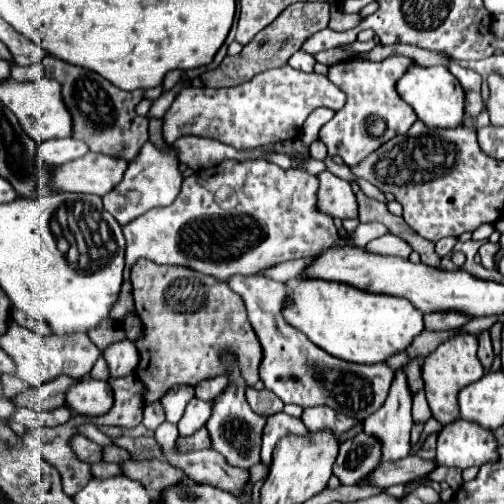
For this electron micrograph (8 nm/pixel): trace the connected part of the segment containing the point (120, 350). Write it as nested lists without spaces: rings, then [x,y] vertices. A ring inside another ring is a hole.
[[[122,340],[122,342],[116,342],[114,346],[108,346],[108,350],[104,350],[102,356],[108,362],[110,378],[122,378],[122,376],[134,374],[140,362],[140,354],[130,340]]]

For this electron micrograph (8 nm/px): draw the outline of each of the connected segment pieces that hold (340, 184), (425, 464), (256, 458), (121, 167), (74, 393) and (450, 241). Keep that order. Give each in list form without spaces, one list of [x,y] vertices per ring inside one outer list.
[[[322,172],[318,190],[318,206],[334,218],[358,218],[358,204],[350,182],[334,176],[332,172]]]
[[[408,456],[400,462],[386,462],[372,470],[372,486],[388,488],[394,484],[406,484],[410,480],[422,478],[438,468],[436,460],[422,460],[420,456]]]
[[[234,372],[230,376],[230,386],[226,392],[214,400],[212,406],[212,418],[206,422],[206,428],[212,438],[212,448],[224,454],[230,466],[238,466],[244,470],[250,470],[254,464],[260,462],[260,444],[262,444],[262,428],[266,424],[266,416],[260,416],[252,412],[244,398],[246,382]]]
[[[88,152],[84,158],[66,162],[52,170],[52,178],[46,182],[46,188],[54,192],[60,190],[102,196],[120,182],[126,168],[128,164],[120,162],[120,158]]]
[[[82,378],[68,388],[66,406],[84,416],[106,414],[112,408],[112,388],[104,380]]]
[[[446,237],[442,238],[435,244],[435,251],[439,254],[440,257],[443,257],[452,252],[455,244],[457,243],[458,238]]]

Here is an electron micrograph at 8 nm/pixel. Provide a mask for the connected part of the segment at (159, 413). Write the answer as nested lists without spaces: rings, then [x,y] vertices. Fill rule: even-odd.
[[[154,402],[152,406],[148,406],[148,408],[144,410],[144,420],[142,420],[142,424],[144,424],[146,428],[156,430],[164,420],[166,420],[166,418],[164,418],[164,408],[162,408],[160,402]]]

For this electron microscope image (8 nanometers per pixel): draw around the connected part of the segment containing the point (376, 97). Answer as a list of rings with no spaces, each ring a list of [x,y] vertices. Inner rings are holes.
[[[390,56],[380,62],[352,58],[330,66],[330,72],[327,73],[328,80],[332,80],[348,96],[344,110],[336,112],[334,118],[320,130],[320,140],[326,144],[330,156],[340,156],[348,168],[354,168],[372,152],[376,152],[384,142],[410,130],[410,126],[416,122],[416,112],[394,92],[396,90],[394,82],[398,82],[404,76],[404,70],[408,70],[410,64],[414,64],[410,58]],[[372,118],[384,120],[386,130],[382,136],[372,136],[368,132]]]

